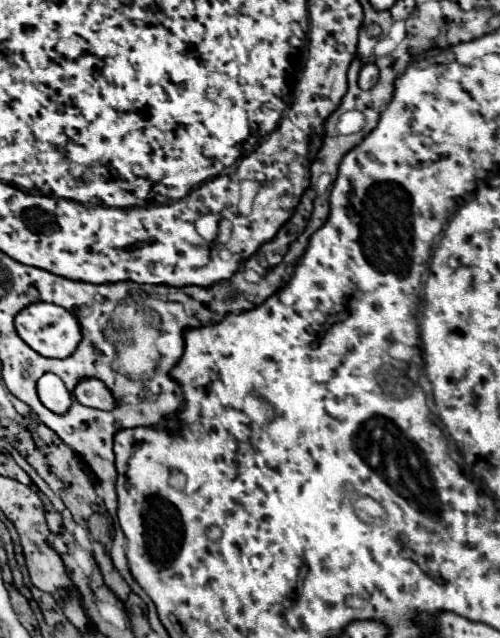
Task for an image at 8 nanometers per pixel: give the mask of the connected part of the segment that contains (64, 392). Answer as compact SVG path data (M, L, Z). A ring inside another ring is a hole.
M43 374L37 382L39 400L55 414L65 414L71 406L71 394L57 374Z

